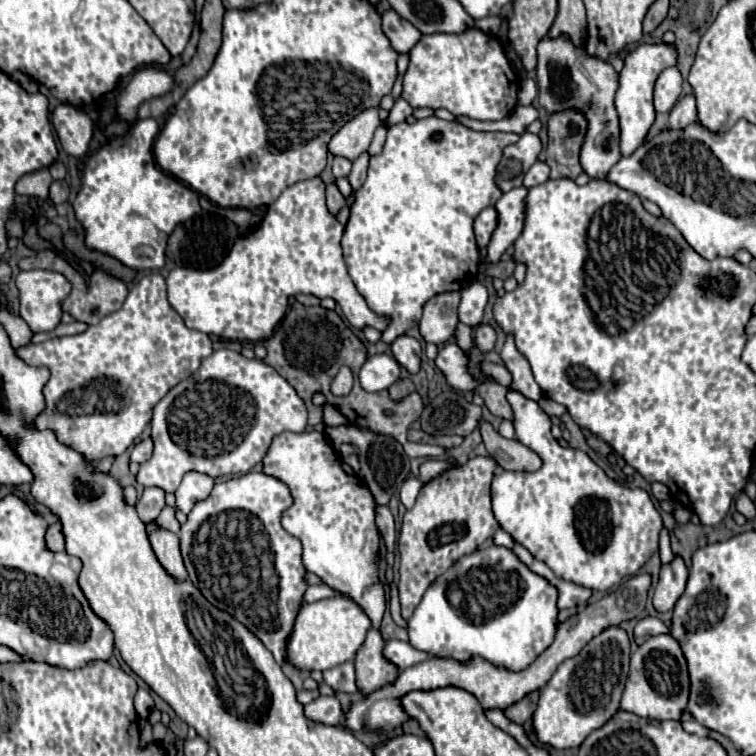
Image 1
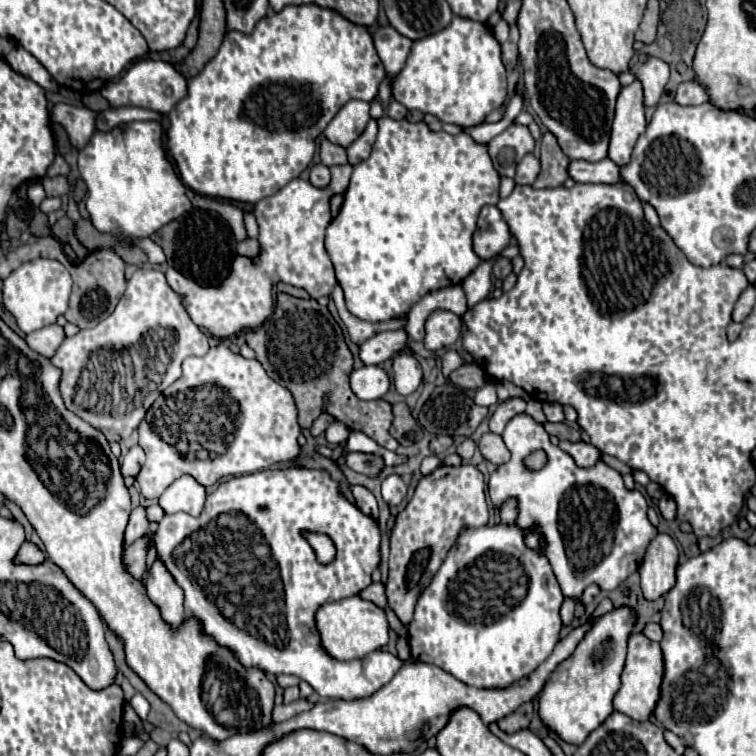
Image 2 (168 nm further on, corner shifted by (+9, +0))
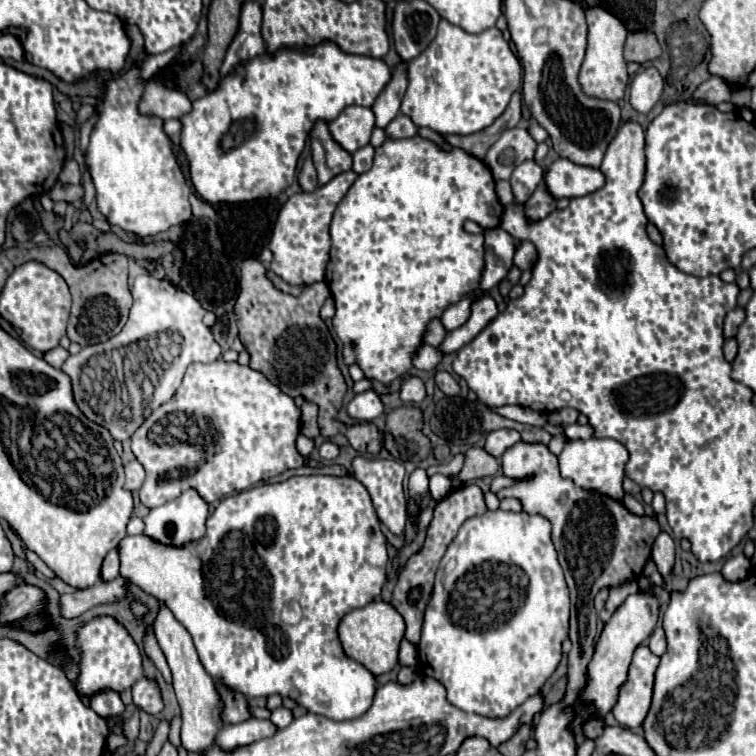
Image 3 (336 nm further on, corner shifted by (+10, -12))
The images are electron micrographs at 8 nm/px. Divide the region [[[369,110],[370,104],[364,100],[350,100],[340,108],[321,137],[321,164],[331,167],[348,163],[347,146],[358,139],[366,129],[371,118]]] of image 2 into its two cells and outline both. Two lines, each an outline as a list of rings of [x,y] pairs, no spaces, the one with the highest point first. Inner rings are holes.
[[[350,100],[346,102],[330,124],[326,126],[323,136],[334,144],[343,148],[350,146],[354,140],[362,135],[371,116],[370,104],[364,100]]]
[[[324,136],[320,140],[320,161],[326,167],[344,165],[348,163],[347,160],[347,148],[343,148],[342,145],[334,144],[327,140]]]

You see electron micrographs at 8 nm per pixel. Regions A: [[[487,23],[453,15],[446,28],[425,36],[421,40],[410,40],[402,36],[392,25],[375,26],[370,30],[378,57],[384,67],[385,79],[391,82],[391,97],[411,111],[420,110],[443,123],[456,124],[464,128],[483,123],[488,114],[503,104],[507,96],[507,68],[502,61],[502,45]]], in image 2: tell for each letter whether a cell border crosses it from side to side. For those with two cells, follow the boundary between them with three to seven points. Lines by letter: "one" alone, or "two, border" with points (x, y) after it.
A: two, border (413, 41), (408, 58), (393, 79), (392, 84)

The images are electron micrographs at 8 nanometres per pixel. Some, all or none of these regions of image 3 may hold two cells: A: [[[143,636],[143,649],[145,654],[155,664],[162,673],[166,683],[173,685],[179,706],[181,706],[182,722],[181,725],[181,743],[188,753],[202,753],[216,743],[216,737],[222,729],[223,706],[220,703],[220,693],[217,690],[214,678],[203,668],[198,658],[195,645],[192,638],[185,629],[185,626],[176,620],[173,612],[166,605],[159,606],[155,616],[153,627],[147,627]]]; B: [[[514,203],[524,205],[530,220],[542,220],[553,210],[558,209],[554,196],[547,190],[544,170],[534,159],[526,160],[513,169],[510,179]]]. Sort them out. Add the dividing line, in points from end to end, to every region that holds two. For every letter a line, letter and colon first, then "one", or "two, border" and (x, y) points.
A: two, border (152, 627), (156, 642), (168, 663), (172, 684)
B: two, border (543, 181), (536, 186), (524, 204)

